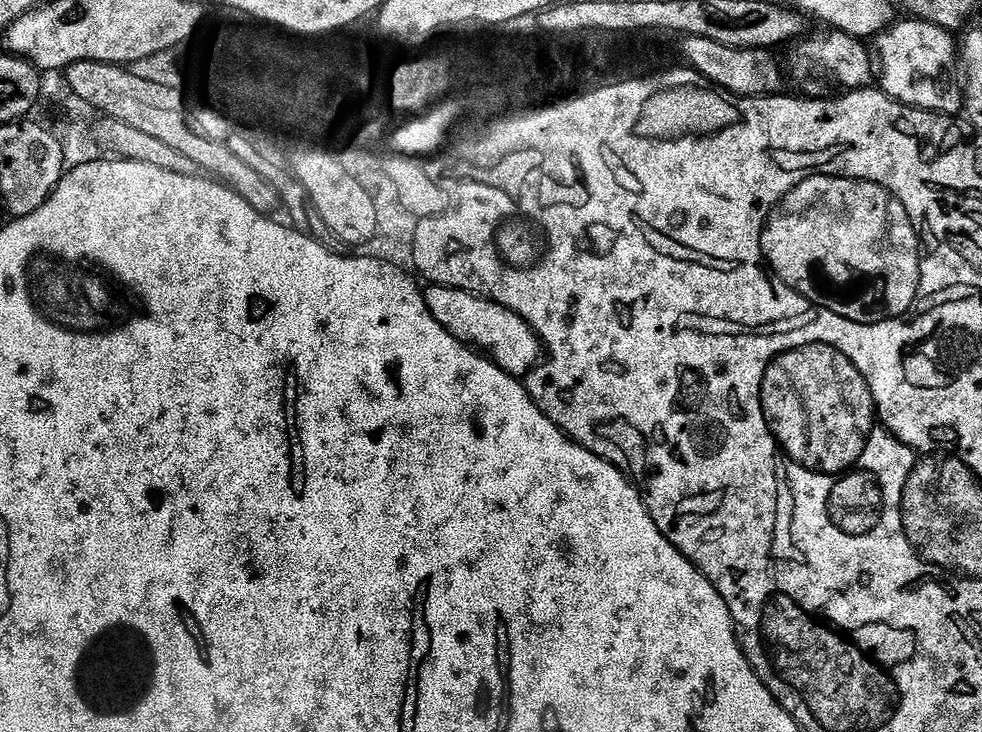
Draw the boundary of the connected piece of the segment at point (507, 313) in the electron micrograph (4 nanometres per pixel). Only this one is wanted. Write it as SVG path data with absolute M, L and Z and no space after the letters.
M432 286L429 289L424 292L424 301L430 314L454 338L458 338L463 344L483 350L493 364L511 376L527 377L536 367L542 356L542 341L518 313L492 300L486 300L483 296L464 292L461 288Z

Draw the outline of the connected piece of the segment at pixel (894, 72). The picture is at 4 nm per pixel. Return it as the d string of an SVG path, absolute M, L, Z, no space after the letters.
M915 18L897 19L874 37L876 64L880 67L879 91L891 100L927 112L956 116L962 108L962 88L956 85L958 40L949 29Z

